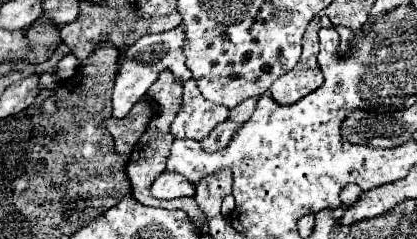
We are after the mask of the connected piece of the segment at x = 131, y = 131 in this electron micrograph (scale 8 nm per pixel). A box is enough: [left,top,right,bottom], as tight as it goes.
[105,100,155,154]

